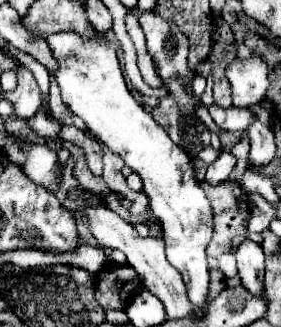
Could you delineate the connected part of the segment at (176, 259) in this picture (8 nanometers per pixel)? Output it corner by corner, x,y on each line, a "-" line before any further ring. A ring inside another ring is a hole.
60,31
48,35
46,43
52,57
58,61
52,75
60,85
64,105
78,115
86,127
124,161
124,165
132,167
142,177
150,209
162,223
166,257
170,265
182,273
188,297
198,309
208,295
206,245
212,235
212,213
210,201
198,185
190,157
172,143
166,131
128,91
116,49
104,33
84,39
84,35
76,31

